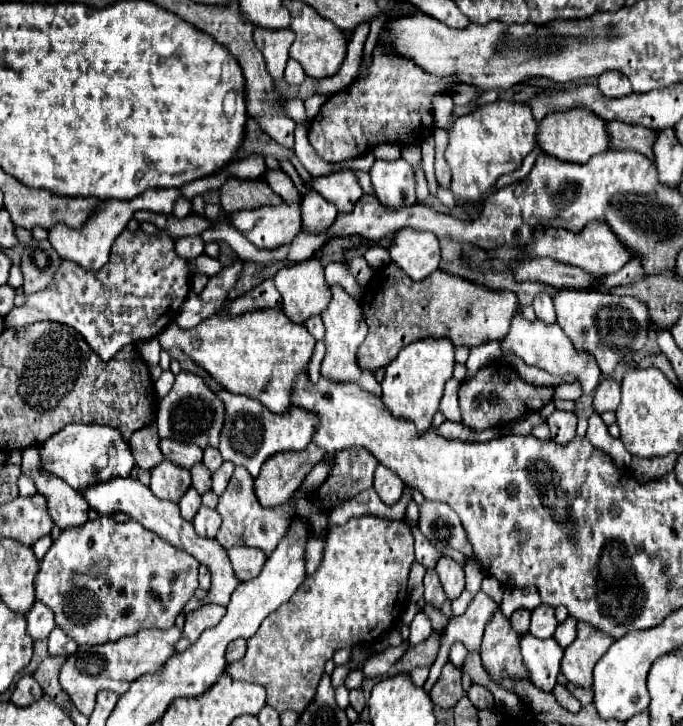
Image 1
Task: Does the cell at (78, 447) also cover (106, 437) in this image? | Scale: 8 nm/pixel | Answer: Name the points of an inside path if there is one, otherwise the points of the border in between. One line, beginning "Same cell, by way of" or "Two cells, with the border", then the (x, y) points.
Same cell, by way of (90, 437)

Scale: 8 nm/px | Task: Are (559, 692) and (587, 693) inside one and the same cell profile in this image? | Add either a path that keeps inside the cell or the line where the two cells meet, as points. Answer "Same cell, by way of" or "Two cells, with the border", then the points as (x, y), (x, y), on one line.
Two cells, with the border (566, 686), (567, 690), (569, 690), (569, 692), (573, 694), (573, 696), (581, 703), (582, 707)

